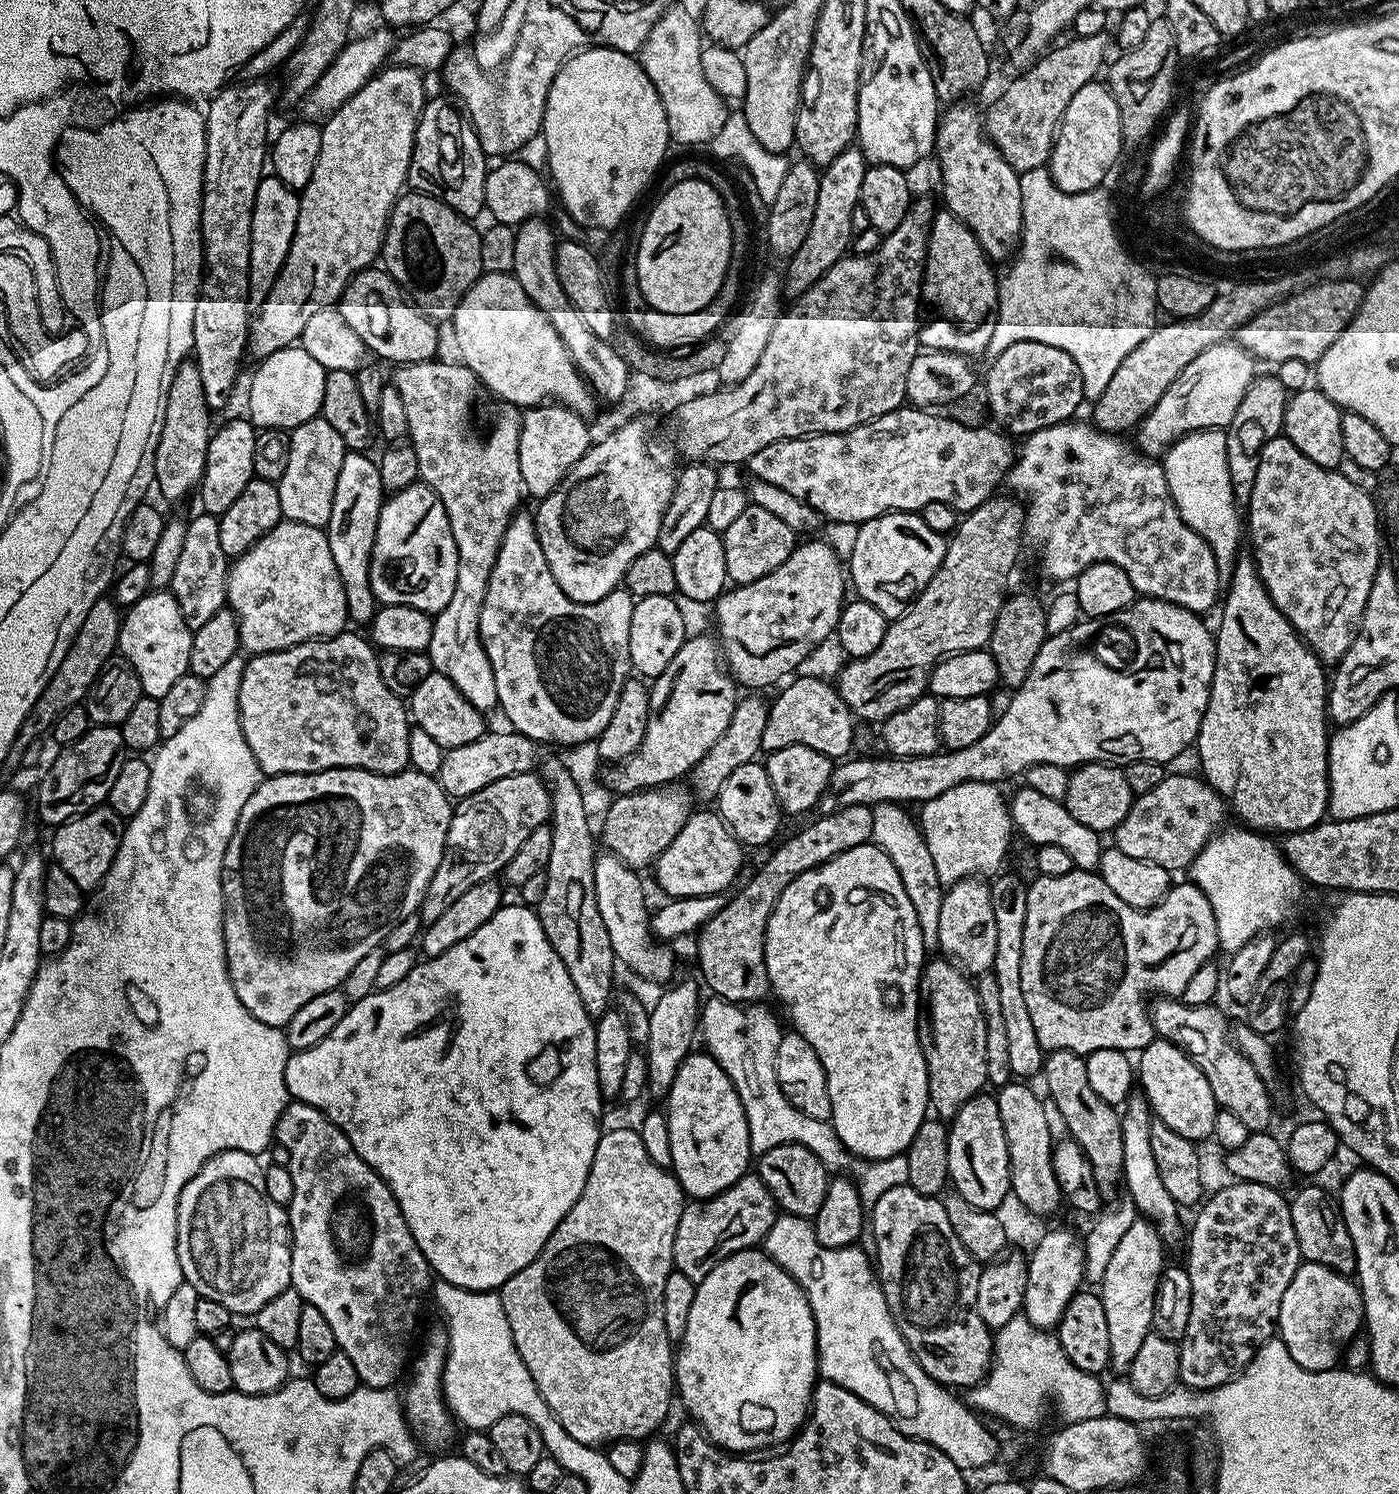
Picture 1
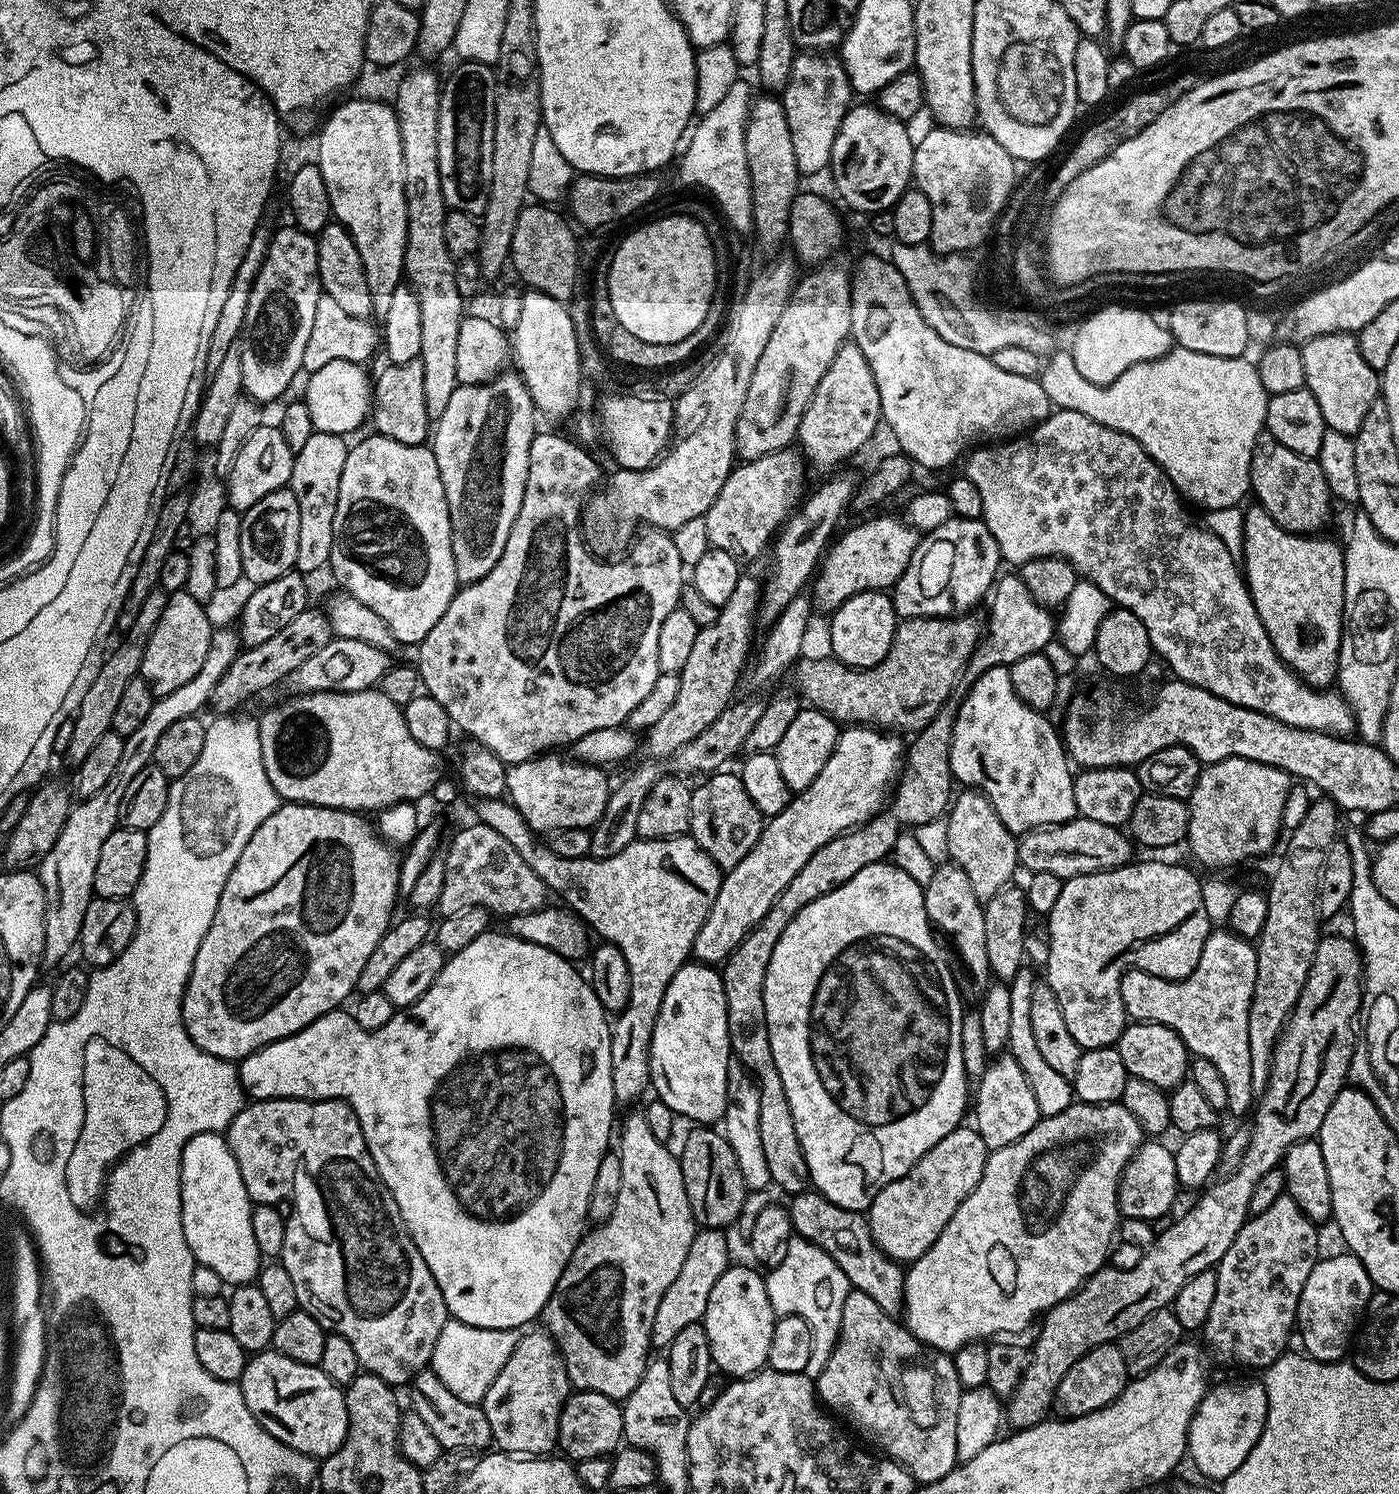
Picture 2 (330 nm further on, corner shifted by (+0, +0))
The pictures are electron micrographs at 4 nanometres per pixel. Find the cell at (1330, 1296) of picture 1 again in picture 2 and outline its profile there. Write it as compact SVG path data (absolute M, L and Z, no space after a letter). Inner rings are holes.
M1343 1255L1328 1256L1325 1260L1323 1257L1316 1263L1310 1278L1306 1278L1306 1286L1298 1302L1296 1328L1299 1336L1304 1337L1303 1351L1313 1360L1343 1361L1349 1355L1349 1345L1357 1335L1362 1314L1368 1310L1370 1281L1366 1270L1357 1256Z

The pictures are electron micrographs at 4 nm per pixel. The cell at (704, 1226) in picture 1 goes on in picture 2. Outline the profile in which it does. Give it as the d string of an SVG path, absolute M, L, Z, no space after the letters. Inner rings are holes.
M704 1228L697 1231L694 1242L690 1242L690 1251L686 1254L686 1262L682 1262L682 1270L678 1270L678 1278L670 1282L670 1290L666 1290L666 1294L662 1294L662 1302L658 1302L652 1327L653 1349L668 1349L681 1330L703 1321L706 1302L710 1302L710 1290L714 1290L714 1282L718 1282L718 1278L722 1278L730 1266L728 1240L724 1235L721 1229Z

